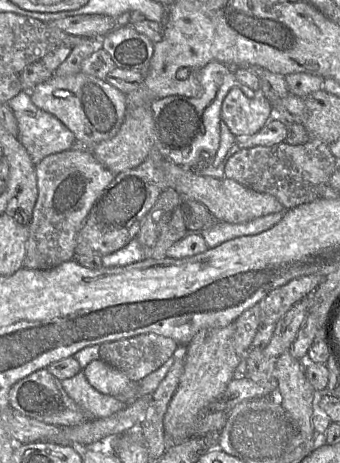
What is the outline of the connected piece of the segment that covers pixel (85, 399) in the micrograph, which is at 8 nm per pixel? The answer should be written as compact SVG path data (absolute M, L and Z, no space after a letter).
M81 370L72 378L61 381L65 392L86 413L90 420L102 419L124 409L128 403L102 394L91 386Z

